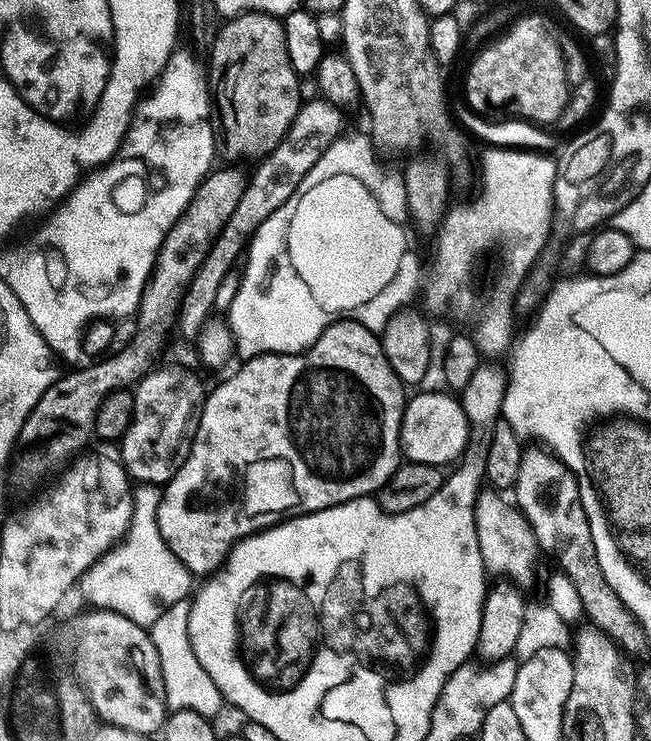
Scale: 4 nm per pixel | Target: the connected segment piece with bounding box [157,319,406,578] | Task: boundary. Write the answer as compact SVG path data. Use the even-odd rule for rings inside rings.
M354 320L333 322L325 332L303 352L270 353L250 356L243 361L244 365L233 376L228 376L216 389L207 393L207 399L201 410L197 432L194 434L189 456L171 481L163 485L160 493L160 505L157 508L158 530L168 544L169 549L178 556L196 578L207 578L221 567L226 558L226 550L247 536L255 536L266 528L290 520L294 516L303 516L305 512L317 512L344 504L347 500L358 500L371 497L380 491L380 487L396 473L402 463L400 446L400 420L406 403L405 385L401 383L390 362L383 352L381 337L375 331Z

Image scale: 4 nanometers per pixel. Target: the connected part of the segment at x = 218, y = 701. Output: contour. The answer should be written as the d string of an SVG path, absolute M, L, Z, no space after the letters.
M188 598L168 607L158 620L149 627L149 636L158 652L159 665L162 666L163 690L169 711L190 709L208 719L213 719L224 706L224 699L201 663L194 654L193 642L189 634L189 614L193 601Z

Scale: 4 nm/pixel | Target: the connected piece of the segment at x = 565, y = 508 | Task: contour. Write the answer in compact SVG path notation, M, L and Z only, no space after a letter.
M532 447L525 451L518 466L515 507L528 519L537 545L543 551L545 548L560 562L559 569L569 576L578 592L584 592L584 596L588 596L588 592L604 592L606 578L596 557L594 540L590 538L590 522L580 501L576 479L556 456L541 447Z

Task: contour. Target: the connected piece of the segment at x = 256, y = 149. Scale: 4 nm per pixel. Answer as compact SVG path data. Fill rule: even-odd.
M241 12L239 16L225 19L219 25L210 51L212 57L206 60L206 75L215 111L218 116L220 112L220 124L224 127L224 133L221 131L218 136L224 160L242 162L246 156L256 156L255 158L267 156L274 150L274 146L278 146L290 122L294 122L302 103L299 94L301 77L297 76L294 66L290 66L283 19L268 12Z

